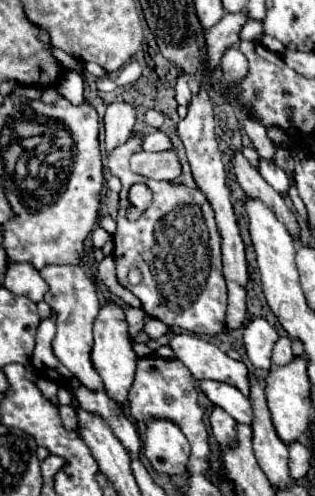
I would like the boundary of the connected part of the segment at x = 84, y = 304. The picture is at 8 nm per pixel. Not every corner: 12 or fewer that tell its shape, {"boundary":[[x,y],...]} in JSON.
{"boundary":[[78,265],[44,268],[44,300],[56,312],[58,360],[88,390],[94,370],[92,324],[100,302]]}

